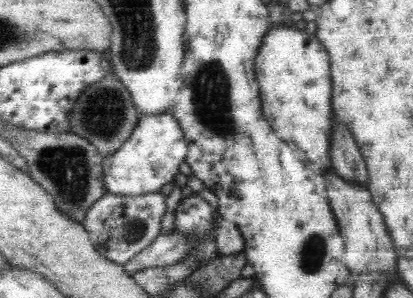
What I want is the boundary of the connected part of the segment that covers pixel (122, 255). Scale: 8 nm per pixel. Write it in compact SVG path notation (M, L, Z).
M159 191L136 198L118 197L105 192L90 206L81 224L88 231L92 244L100 256L123 265L158 236L164 212L165 197Z

